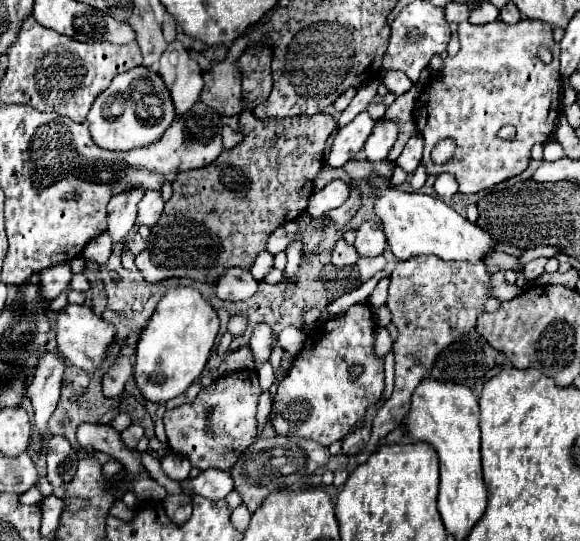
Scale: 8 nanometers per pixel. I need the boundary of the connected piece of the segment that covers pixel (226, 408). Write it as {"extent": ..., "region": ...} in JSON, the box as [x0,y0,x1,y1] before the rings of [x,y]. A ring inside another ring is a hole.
{"extent":[164,371,262,469],"region":[[[238,371],[232,375],[218,377],[210,387],[204,387],[198,397],[192,403],[180,405],[172,411],[164,413],[164,427],[168,435],[168,443],[172,451],[184,455],[194,467],[198,469],[230,469],[232,463],[236,461],[236,455],[244,451],[244,447],[250,447],[258,435],[258,423],[256,423],[256,403],[260,397],[262,389],[258,385],[258,375],[256,371]],[[210,421],[210,431],[206,431],[206,423]]]}

